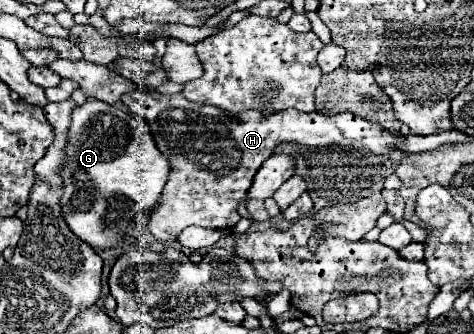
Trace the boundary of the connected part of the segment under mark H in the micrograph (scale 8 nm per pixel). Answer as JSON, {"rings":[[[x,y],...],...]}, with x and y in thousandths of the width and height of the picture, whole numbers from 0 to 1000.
{"rings":[[[293,263],[293,269],[259,281],[255,293],[259,293],[255,305],[268,311],[268,323],[285,347],[302,353],[319,377],[331,443],[340,443],[340,455],[348,455],[348,467],[361,485],[357,545],[340,581],[331,629],[319,647],[319,665],[314,665],[319,701],[340,725],[369,719],[395,677],[424,677],[424,683],[449,683],[449,689],[492,683],[508,659],[500,617],[508,599],[521,593],[521,569],[534,551],[534,527],[551,503],[555,479],[563,479],[576,461],[576,443],[593,425],[622,425],[622,431],[639,431],[639,437],[711,431],[711,437],[745,437],[749,449],[770,449],[783,461],[816,461],[825,443],[833,443],[838,425],[850,419],[850,407],[842,395],[804,389],[800,371],[774,365],[736,335],[711,341],[711,347],[681,347],[673,335],[643,341],[643,335],[627,335],[618,323],[610,323],[601,335],[576,335],[576,341],[525,329],[525,335],[508,335],[508,365],[504,365],[487,347],[475,347],[475,335],[458,329],[445,311],[399,305],[386,281],[335,281],[323,263]]]}

